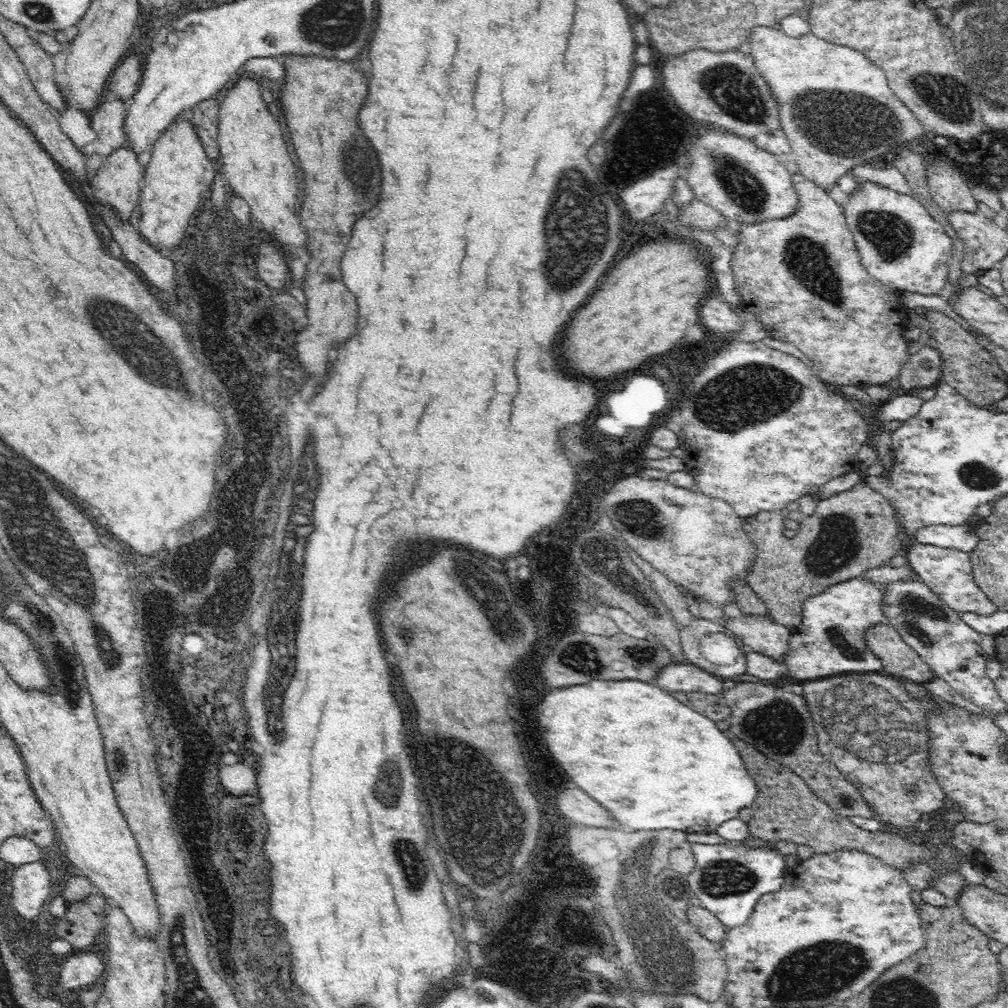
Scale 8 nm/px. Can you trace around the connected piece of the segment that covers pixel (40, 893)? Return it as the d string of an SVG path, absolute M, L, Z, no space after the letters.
M32 862L16 866L11 876L12 892L9 904L25 920L34 921L48 904L52 894L52 880L46 862Z

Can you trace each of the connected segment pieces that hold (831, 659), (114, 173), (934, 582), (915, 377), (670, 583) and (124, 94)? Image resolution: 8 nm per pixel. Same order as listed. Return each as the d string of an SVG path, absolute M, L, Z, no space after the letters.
M862 576L834 583L818 596L807 597L801 609L803 620L792 631L786 656L782 660L774 660L746 650L746 673L772 683L781 676L794 676L804 682L849 672L883 671L882 662L870 652L865 640L865 631L870 627L888 623L883 612L883 587L885 585L878 586Z
M124 148L104 157L103 163L102 168L89 180L94 198L97 198L101 206L111 208L120 220L130 222L134 210L139 206L140 184L145 170L140 168L134 150L124 150Z
M916 542L906 545L904 554L909 566L918 574L918 577L952 610L992 616L1002 609L994 606L994 603L990 602L986 594L979 590L978 584L971 574L971 562L966 552Z
M924 345L902 366L898 376L900 379L899 390L909 393L918 387L935 386L941 380L942 364L942 355L937 347Z
M660 572L660 574L664 576L664 578L658 582L658 584L660 584L658 594L660 594L661 602L669 609L669 612L678 626L690 626L696 618L688 609L685 593L678 589L677 582L674 582L674 580L671 580L671 578L662 572Z
M131 53L116 66L112 78L108 78L110 82L107 82L107 89L129 104L138 90L142 75L143 63L140 64L140 60Z

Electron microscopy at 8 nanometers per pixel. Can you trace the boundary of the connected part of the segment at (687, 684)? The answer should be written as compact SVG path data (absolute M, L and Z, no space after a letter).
M673 662L663 666L650 682L667 693L703 693L717 694L723 692L723 682L718 677L689 663Z

